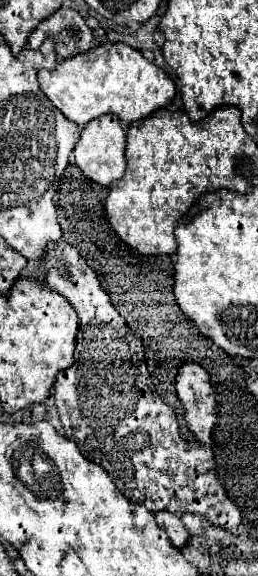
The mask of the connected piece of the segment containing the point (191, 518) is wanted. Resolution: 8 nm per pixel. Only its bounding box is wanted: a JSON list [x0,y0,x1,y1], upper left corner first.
[181,513,202,535]

